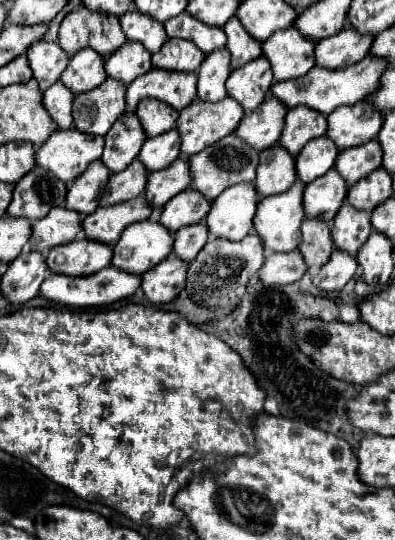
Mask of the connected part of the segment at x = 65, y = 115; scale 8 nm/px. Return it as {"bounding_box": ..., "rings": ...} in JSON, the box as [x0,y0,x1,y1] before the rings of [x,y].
{"bounding_box":[43,82,75,130],"rings":[[[55,82],[49,90],[43,94],[43,104],[51,118],[57,122],[59,130],[69,130],[71,128],[71,108],[73,108],[73,98],[75,94],[65,88],[61,82]]]}

